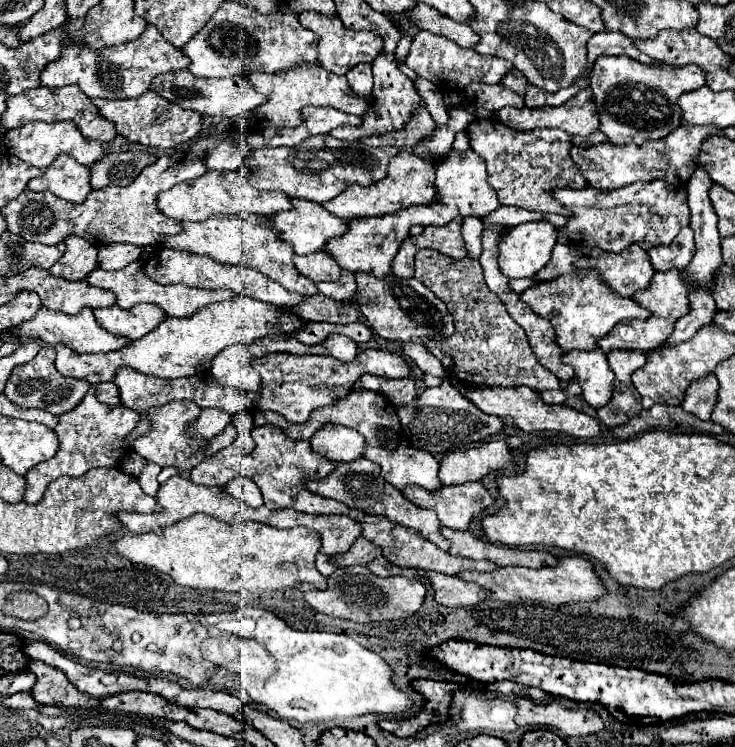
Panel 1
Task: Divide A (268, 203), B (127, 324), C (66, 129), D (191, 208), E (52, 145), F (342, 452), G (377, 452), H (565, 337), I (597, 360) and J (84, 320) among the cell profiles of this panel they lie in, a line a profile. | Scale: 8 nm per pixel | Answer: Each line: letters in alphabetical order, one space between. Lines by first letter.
A D
B
C E
F
G
H
I
J

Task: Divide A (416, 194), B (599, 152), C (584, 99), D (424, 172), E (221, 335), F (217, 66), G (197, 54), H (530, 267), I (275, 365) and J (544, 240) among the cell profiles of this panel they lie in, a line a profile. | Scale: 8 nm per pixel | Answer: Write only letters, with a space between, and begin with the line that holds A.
A D
B
C
E
F G
H J
I

